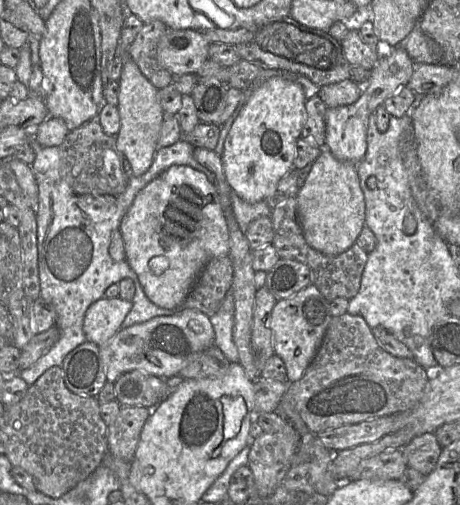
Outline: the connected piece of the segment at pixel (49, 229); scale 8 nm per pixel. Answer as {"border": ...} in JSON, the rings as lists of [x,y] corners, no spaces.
{"border":[[[30,137],[30,145],[35,153],[31,169],[39,190],[36,218],[40,297],[55,308],[57,315],[55,326],[59,329],[60,338],[48,353],[29,368],[18,372],[29,386],[49,368],[61,367],[67,354],[87,341],[83,331],[85,313],[94,302],[105,297],[106,289],[112,284],[129,278],[135,285],[133,306],[125,317],[122,328],[149,321],[156,316],[174,315],[177,312],[177,309],[166,309],[152,303],[145,295],[136,273],[127,261],[114,261],[111,258],[109,254],[111,233],[119,230],[121,220],[137,193],[172,165],[186,165],[199,170],[215,185],[212,181],[212,172],[194,158],[195,147],[179,140],[170,146],[158,147],[147,172],[139,177],[131,176],[126,191],[116,198],[114,205],[98,208],[89,205],[80,198],[80,195],[74,193],[61,177],[61,157],[58,146],[44,147],[34,137]]]}

